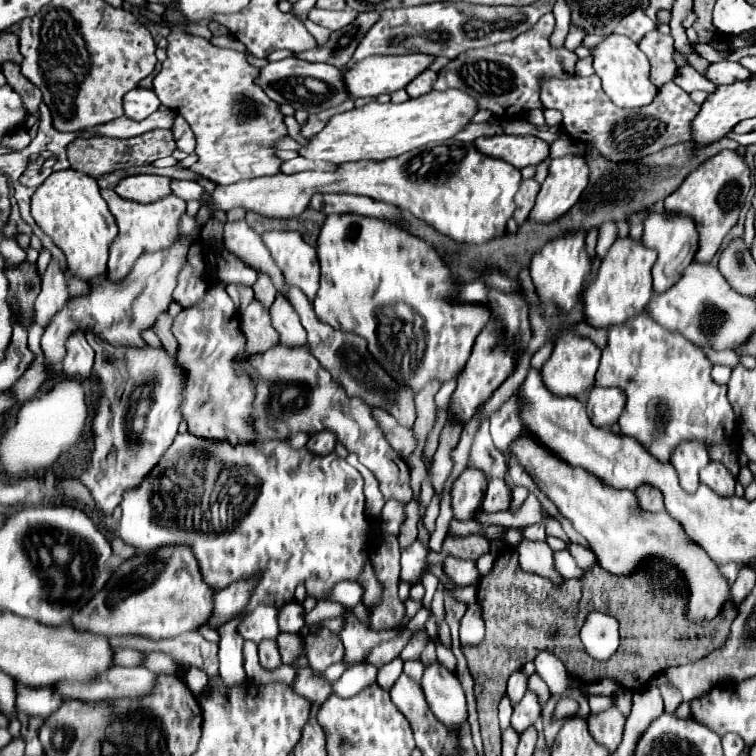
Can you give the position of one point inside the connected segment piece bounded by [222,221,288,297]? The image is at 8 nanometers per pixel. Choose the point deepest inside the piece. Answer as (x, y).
(240, 240)

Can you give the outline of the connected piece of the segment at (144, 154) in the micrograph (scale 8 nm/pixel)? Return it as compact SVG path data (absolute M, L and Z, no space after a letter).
M154 129L140 137L132 139L112 139L112 137L94 137L94 139L74 139L74 143L68 145L68 161L70 167L82 173L88 173L92 177L100 177L104 173L110 173L122 165L136 167L136 165L148 165L154 163L160 157L168 157L176 151L176 141L170 129Z

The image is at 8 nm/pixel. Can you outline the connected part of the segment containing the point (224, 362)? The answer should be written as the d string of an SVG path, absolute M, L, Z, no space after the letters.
M218 283L200 303L180 311L172 323L172 333L178 339L176 365L184 371L180 413L188 423L188 431L196 437L220 439L230 445L252 445L256 439L252 413L256 389L248 373L234 369L234 363L246 359L246 341L238 325L234 303L226 293L226 285Z

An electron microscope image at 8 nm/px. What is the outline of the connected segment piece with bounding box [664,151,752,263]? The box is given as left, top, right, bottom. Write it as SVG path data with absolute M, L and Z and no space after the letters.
M722 151L714 155L714 159L708 159L698 167L698 171L692 171L682 187L670 195L670 199L664 199L666 211L672 213L682 213L690 215L698 223L698 233L700 233L700 249L698 255L694 257L696 263L708 263L716 251L720 249L724 237L728 231L736 225L742 207L746 205L746 197L750 191L750 167L738 151Z

